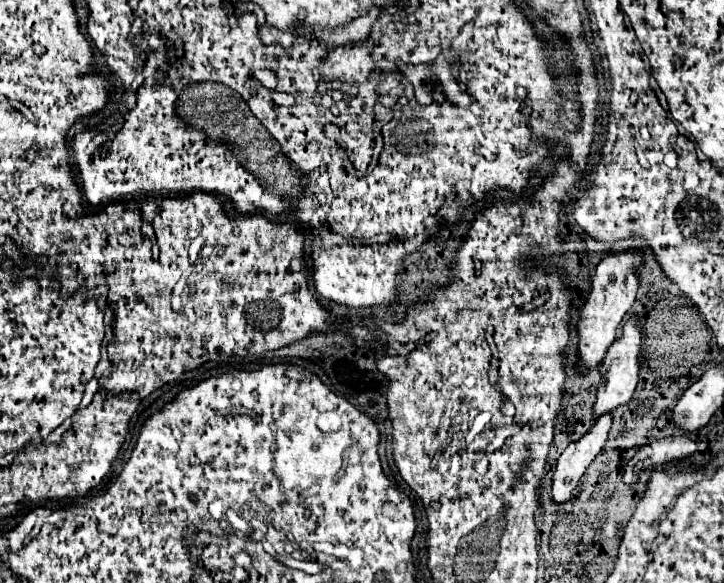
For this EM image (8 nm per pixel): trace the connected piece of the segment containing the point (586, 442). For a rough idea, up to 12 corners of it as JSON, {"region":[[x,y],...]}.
{"region":[[603,413],[561,453],[553,499],[567,501],[603,449],[613,415]]}

